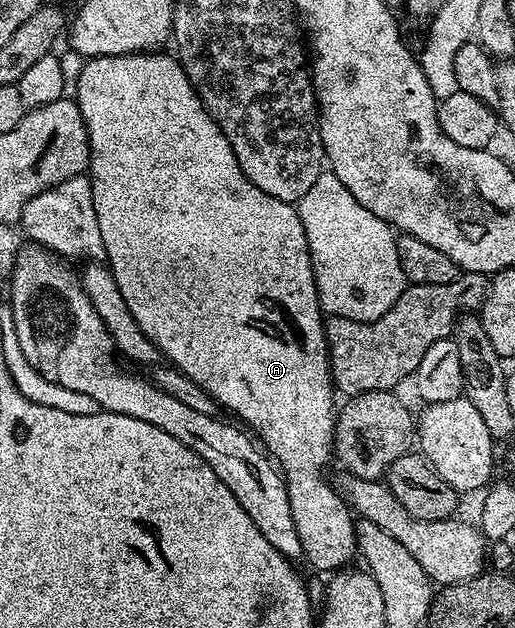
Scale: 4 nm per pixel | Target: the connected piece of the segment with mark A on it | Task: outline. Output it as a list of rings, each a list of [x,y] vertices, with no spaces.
[[[140,51],[132,55],[90,57],[83,62],[78,78],[76,102],[88,129],[88,178],[92,185],[92,205],[96,205],[96,221],[100,221],[100,237],[104,237],[106,263],[112,277],[116,277],[124,305],[128,305],[132,317],[136,317],[136,325],[140,325],[142,332],[158,346],[161,358],[175,371],[182,372],[204,388],[219,408],[227,407],[232,414],[239,415],[243,419],[241,422],[256,436],[257,442],[276,460],[286,481],[288,505],[292,505],[292,521],[296,521],[296,533],[300,537],[305,562],[310,562],[318,571],[333,573],[345,568],[350,558],[355,558],[356,519],[346,502],[334,492],[328,479],[322,476],[322,470],[332,463],[336,388],[330,378],[330,349],[326,345],[324,312],[318,303],[308,237],[295,204],[280,201],[264,193],[264,189],[256,189],[256,185],[248,181],[236,161],[236,153],[232,153],[232,145],[228,145],[228,137],[224,137],[214,118],[206,111],[182,64],[173,54],[162,54],[166,53]]]

